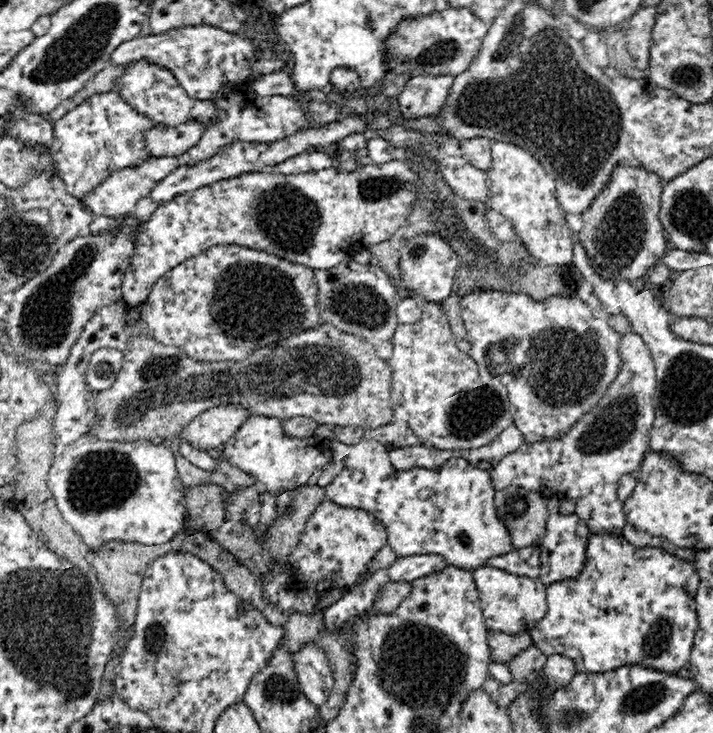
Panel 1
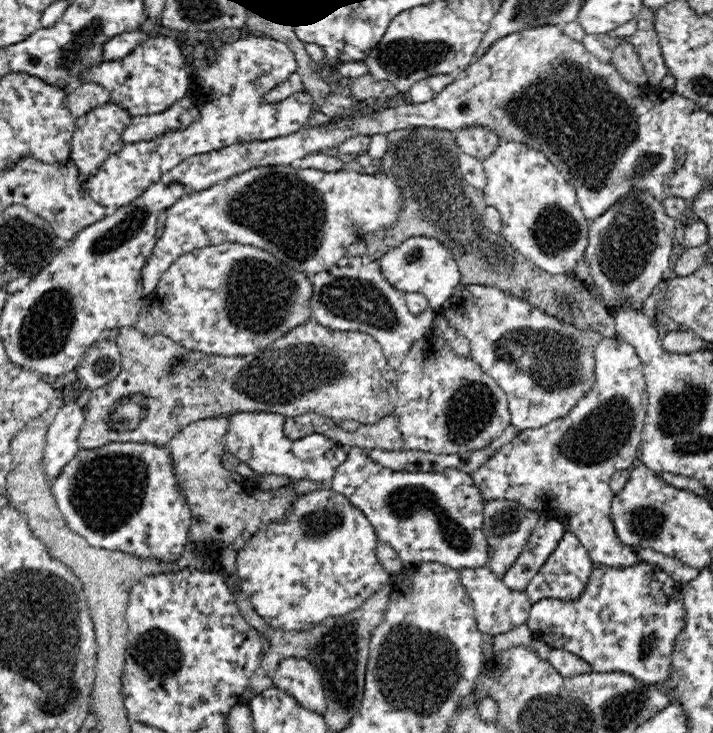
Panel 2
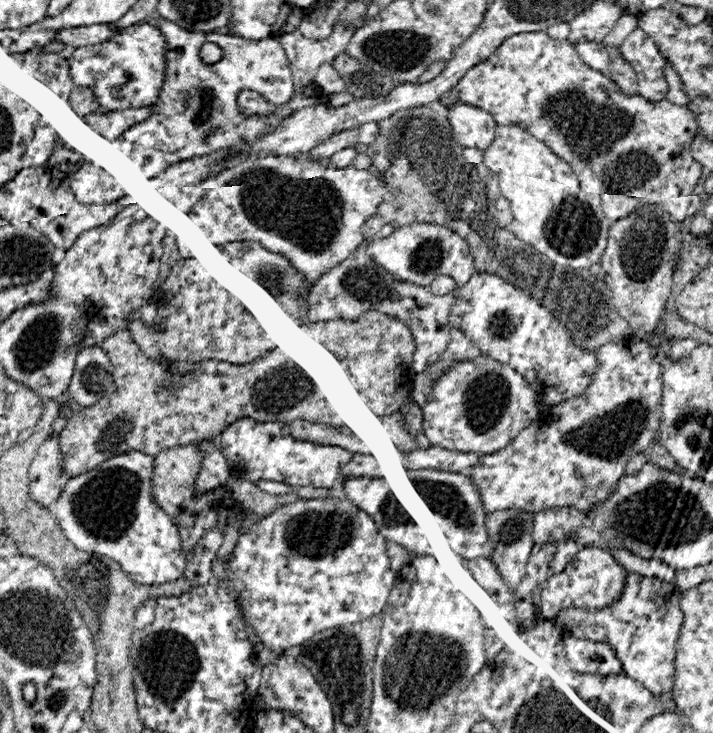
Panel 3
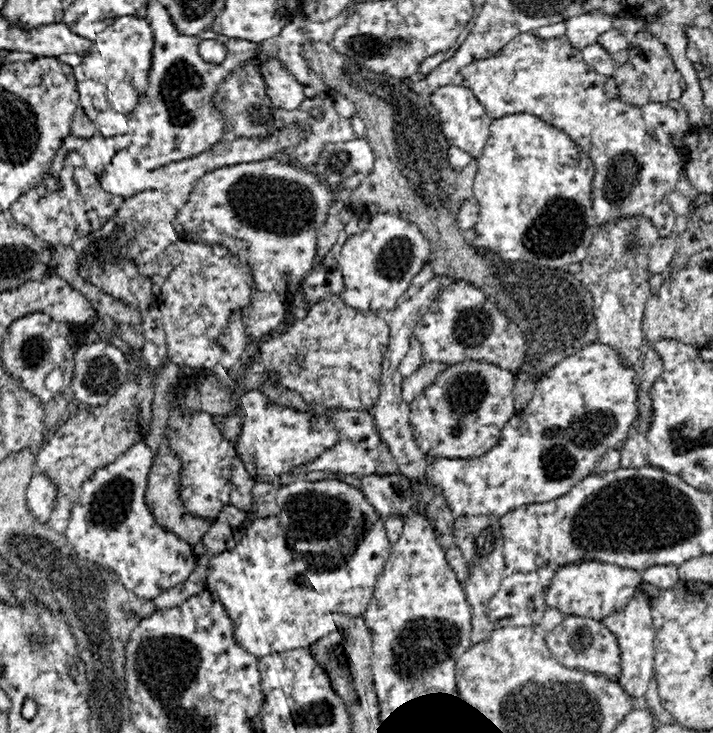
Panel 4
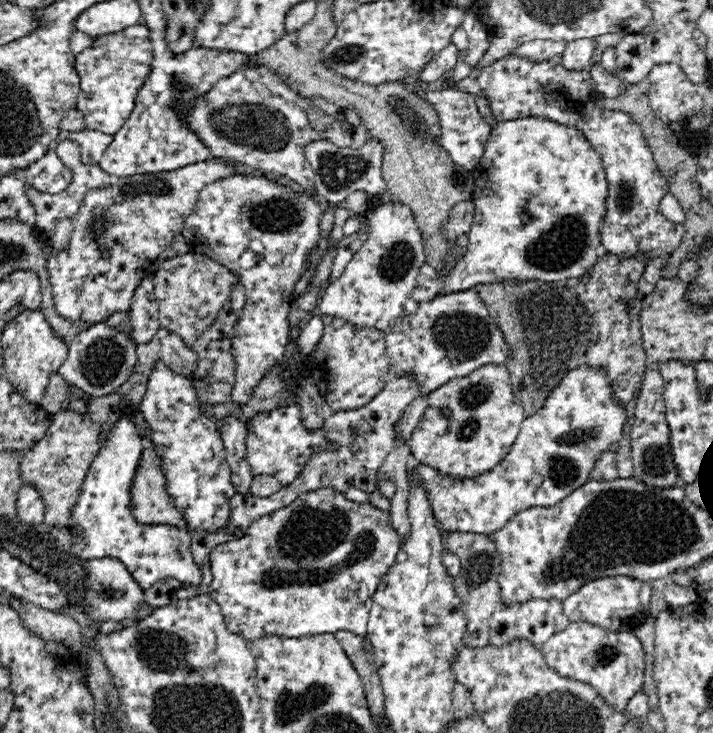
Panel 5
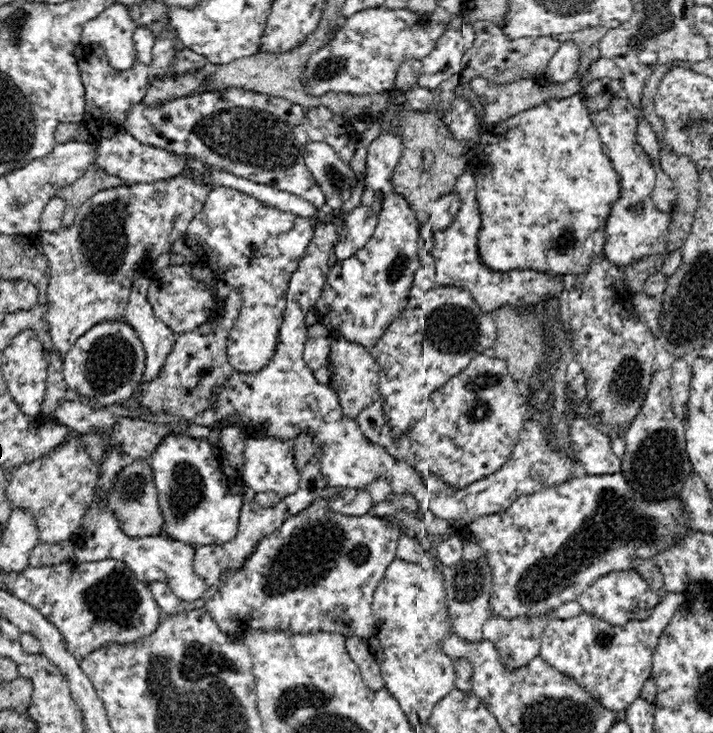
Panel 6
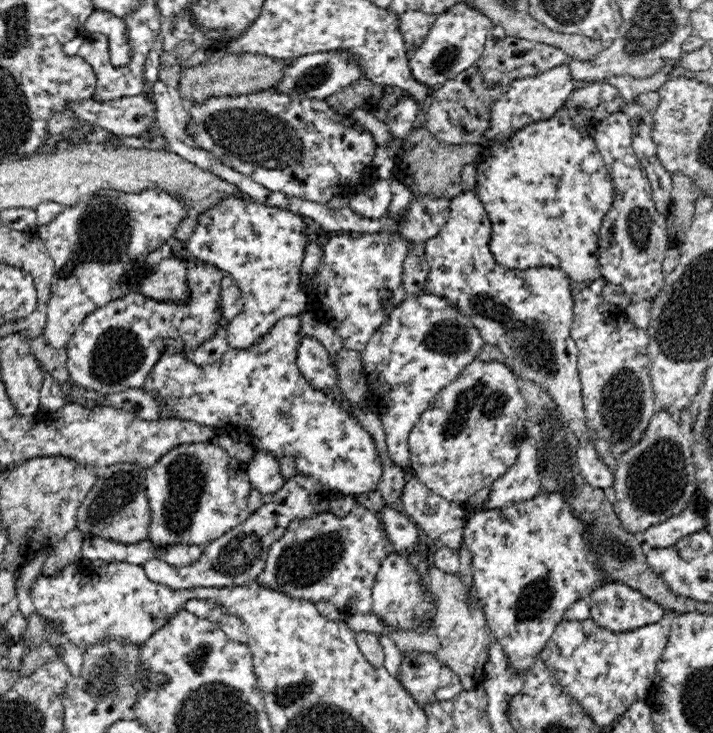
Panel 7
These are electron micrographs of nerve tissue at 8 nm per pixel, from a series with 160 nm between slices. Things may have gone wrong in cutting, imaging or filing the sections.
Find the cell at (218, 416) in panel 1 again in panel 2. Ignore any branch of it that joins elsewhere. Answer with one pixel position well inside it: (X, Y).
(223, 512)

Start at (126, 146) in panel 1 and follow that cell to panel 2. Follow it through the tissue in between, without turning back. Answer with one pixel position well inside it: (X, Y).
(99, 134)

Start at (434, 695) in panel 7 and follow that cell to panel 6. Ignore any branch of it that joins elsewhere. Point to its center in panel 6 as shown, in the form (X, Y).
(409, 608)

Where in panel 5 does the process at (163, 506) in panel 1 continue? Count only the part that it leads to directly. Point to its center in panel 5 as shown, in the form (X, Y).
(102, 526)

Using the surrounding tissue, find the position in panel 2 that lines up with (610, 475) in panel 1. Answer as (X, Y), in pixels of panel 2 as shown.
(604, 478)

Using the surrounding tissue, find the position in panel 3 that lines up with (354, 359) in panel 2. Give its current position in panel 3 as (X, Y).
(374, 349)

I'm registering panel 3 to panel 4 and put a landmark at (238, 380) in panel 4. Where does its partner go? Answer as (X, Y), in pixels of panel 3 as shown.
(240, 399)

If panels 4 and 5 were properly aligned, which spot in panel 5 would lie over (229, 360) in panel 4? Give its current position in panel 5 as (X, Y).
(233, 369)

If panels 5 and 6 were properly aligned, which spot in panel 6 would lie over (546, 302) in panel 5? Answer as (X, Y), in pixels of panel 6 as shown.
(547, 295)

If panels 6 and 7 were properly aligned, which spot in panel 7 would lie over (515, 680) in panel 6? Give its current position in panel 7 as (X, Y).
(514, 687)

